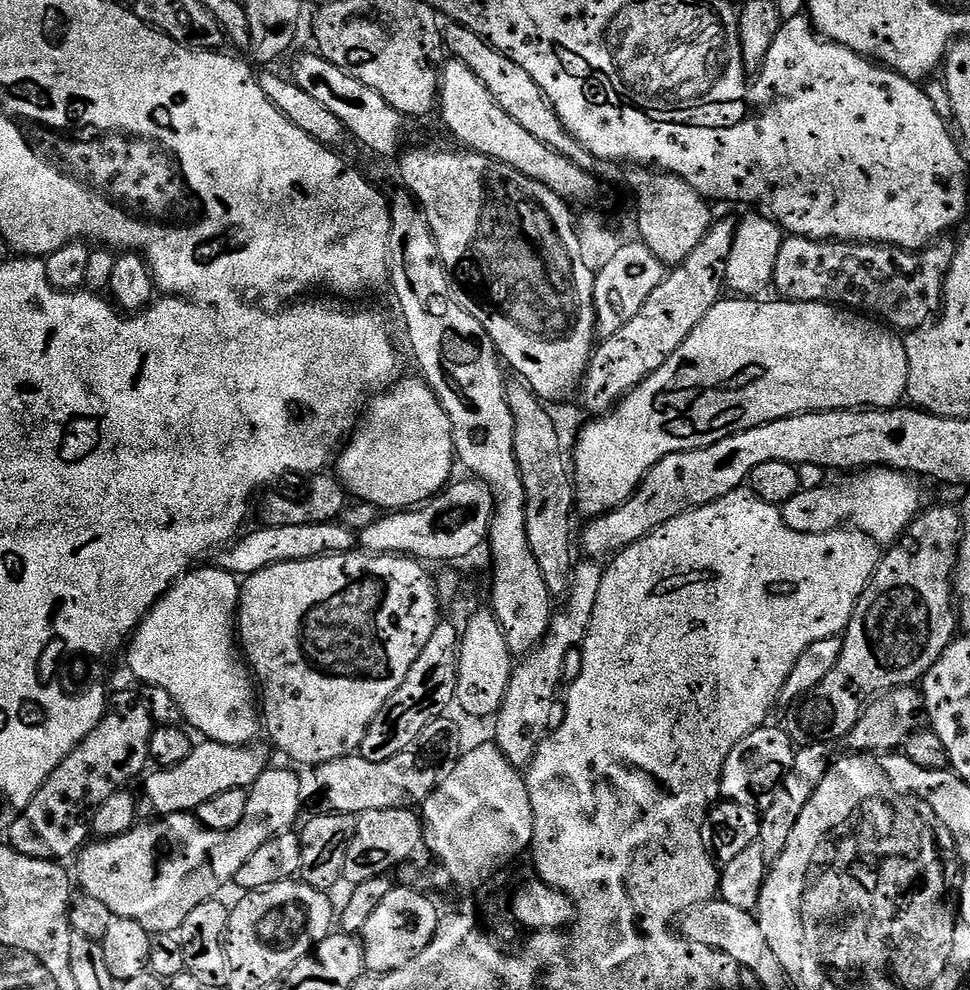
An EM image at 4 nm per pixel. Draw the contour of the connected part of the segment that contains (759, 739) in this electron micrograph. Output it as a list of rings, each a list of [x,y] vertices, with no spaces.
[[[761,726],[746,734],[734,750],[730,750],[730,758],[726,758],[726,766],[720,779],[720,795],[724,800],[732,800],[735,804],[750,806],[763,810],[770,806],[772,793],[780,787],[785,774],[794,766],[796,748],[791,735],[788,736],[780,728]]]

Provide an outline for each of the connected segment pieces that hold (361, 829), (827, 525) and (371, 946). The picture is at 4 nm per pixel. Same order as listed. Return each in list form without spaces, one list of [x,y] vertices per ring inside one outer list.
[[[413,809],[361,812],[356,821],[354,842],[350,842],[350,850],[346,850],[343,879],[348,880],[349,885],[353,885],[367,882],[369,878],[387,876],[393,870],[409,863],[416,851],[421,851],[423,839],[422,820]]]
[[[882,467],[870,468],[853,476],[856,477],[846,481],[841,488],[825,486],[794,494],[794,498],[782,506],[786,526],[798,534],[821,536],[851,525],[855,531],[872,537],[881,546],[899,540],[922,508],[917,481],[911,475]]]
[[[393,886],[390,894],[382,898],[382,902],[374,909],[374,914],[370,914],[370,919],[366,921],[366,926],[362,933],[362,943],[364,945],[364,967],[368,972],[393,972],[402,970],[406,962],[414,962],[436,933],[436,927],[440,925],[441,909],[436,909],[436,904],[428,896],[423,896],[420,892],[415,892],[412,886]]]

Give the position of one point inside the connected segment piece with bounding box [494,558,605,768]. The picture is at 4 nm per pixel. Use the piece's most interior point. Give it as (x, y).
(523, 721)

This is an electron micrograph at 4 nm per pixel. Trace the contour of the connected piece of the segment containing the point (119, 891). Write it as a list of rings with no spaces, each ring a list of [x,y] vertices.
[[[269,766],[264,769],[258,782],[252,784],[246,802],[246,814],[242,814],[242,822],[238,822],[234,830],[223,832],[204,828],[195,815],[187,812],[170,814],[151,822],[140,822],[121,836],[100,838],[85,844],[74,860],[75,883],[79,891],[90,894],[90,898],[99,898],[112,911],[113,917],[138,922],[138,926],[153,934],[179,933],[182,922],[186,922],[188,915],[197,906],[202,906],[202,902],[217,899],[221,895],[220,891],[235,881],[238,870],[242,870],[242,866],[250,862],[250,858],[264,843],[289,831],[295,825],[292,823],[301,819],[300,804],[302,805],[300,776],[287,772],[284,768]]]

